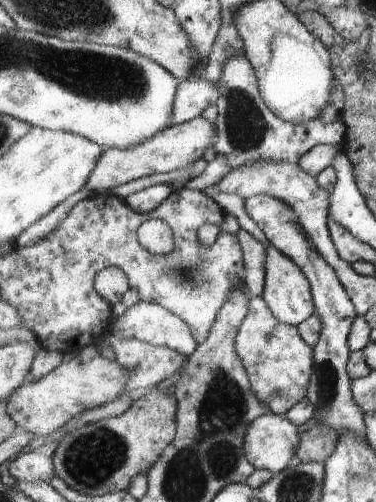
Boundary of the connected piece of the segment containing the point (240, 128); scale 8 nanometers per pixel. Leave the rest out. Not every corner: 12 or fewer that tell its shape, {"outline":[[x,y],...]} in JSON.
{"outline":[[245,53],[224,65],[215,151],[231,170],[346,142],[346,123],[291,123]]}

